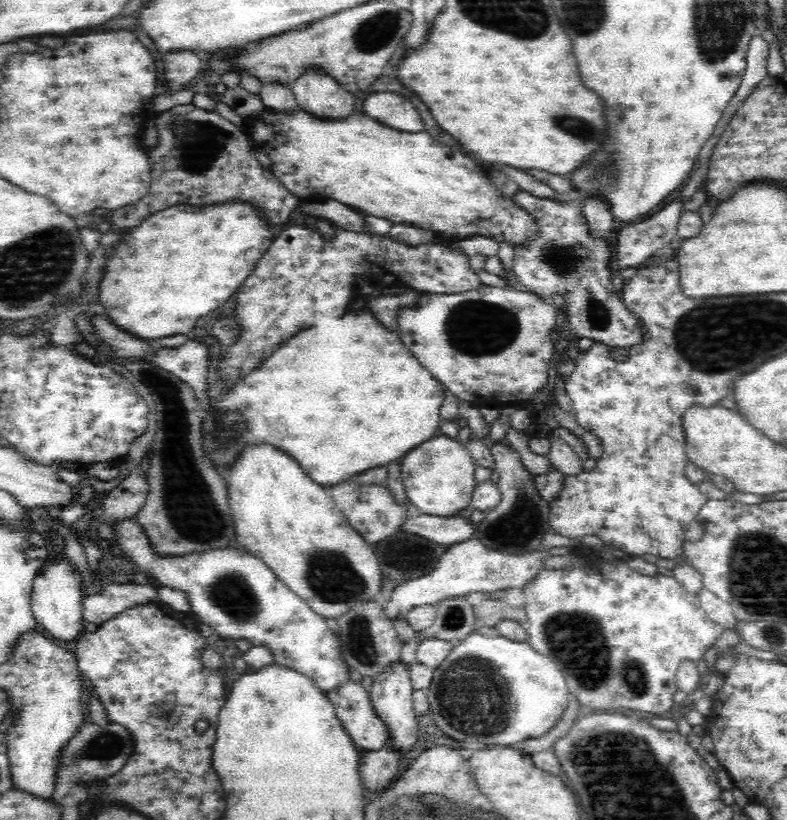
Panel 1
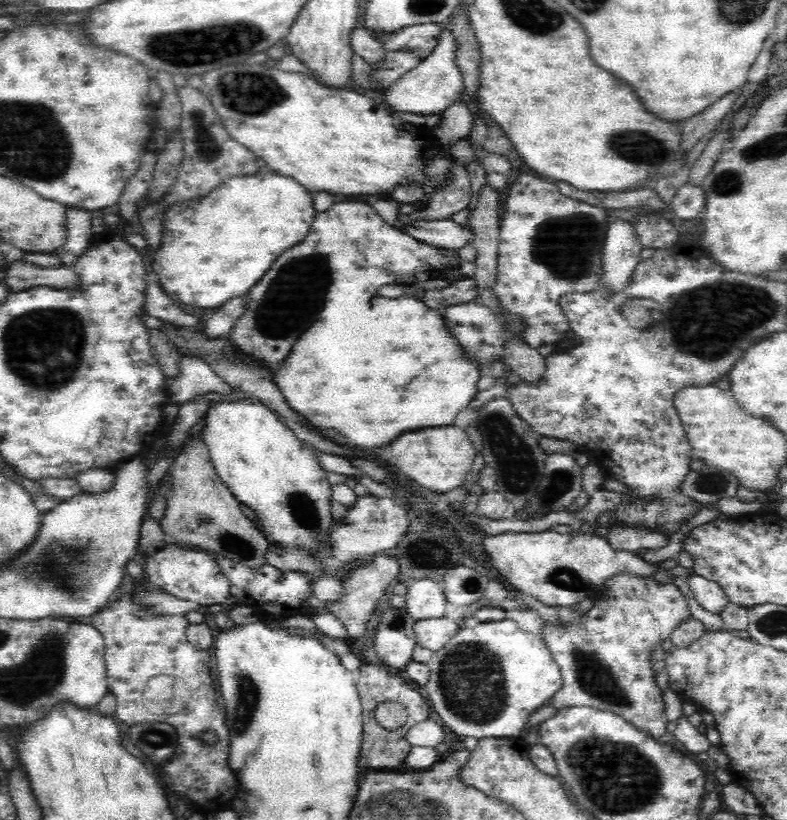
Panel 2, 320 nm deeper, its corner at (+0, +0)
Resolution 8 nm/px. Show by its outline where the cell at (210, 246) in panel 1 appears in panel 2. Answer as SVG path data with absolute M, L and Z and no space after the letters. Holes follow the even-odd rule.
M265 168L260 174L230 178L199 200L184 200L168 206L161 219L161 242L152 262L152 272L158 274L160 287L174 300L200 308L220 306L231 298L246 295L256 286L279 254L308 234L318 213L314 209L312 193L292 178L277 172Z

